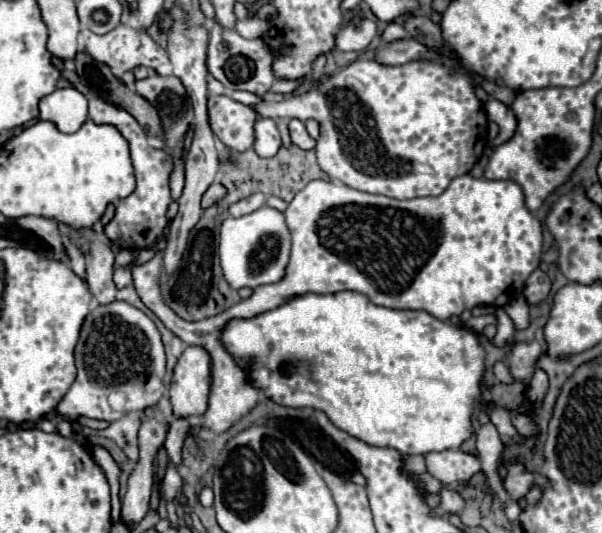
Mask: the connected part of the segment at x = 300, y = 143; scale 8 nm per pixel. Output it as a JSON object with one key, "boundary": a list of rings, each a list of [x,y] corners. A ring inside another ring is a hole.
{"boundary":[[[291,119],[291,121],[289,121],[289,131],[291,131],[291,141],[293,141],[297,147],[301,147],[301,149],[305,149],[305,151],[307,151],[307,149],[315,149],[315,139],[309,137],[303,121]]]}

